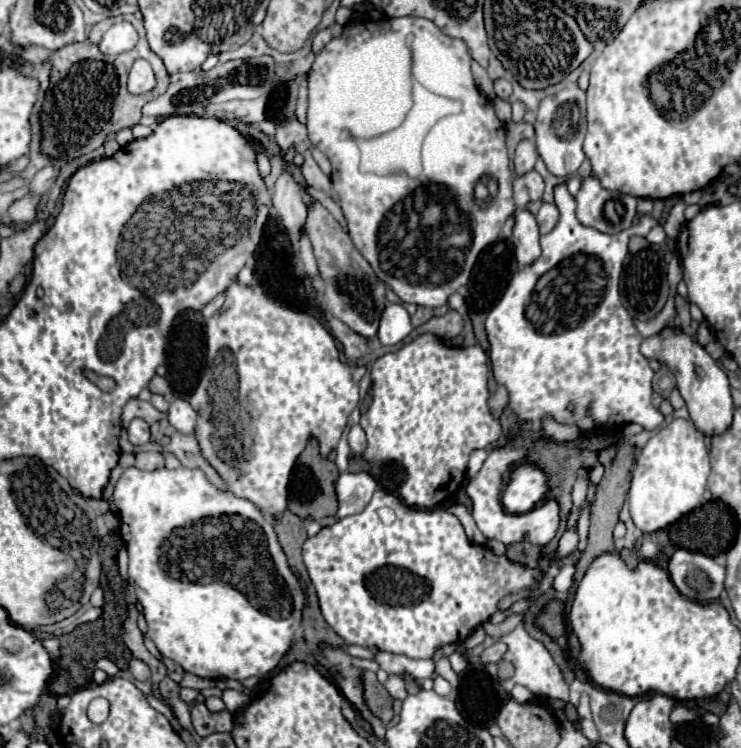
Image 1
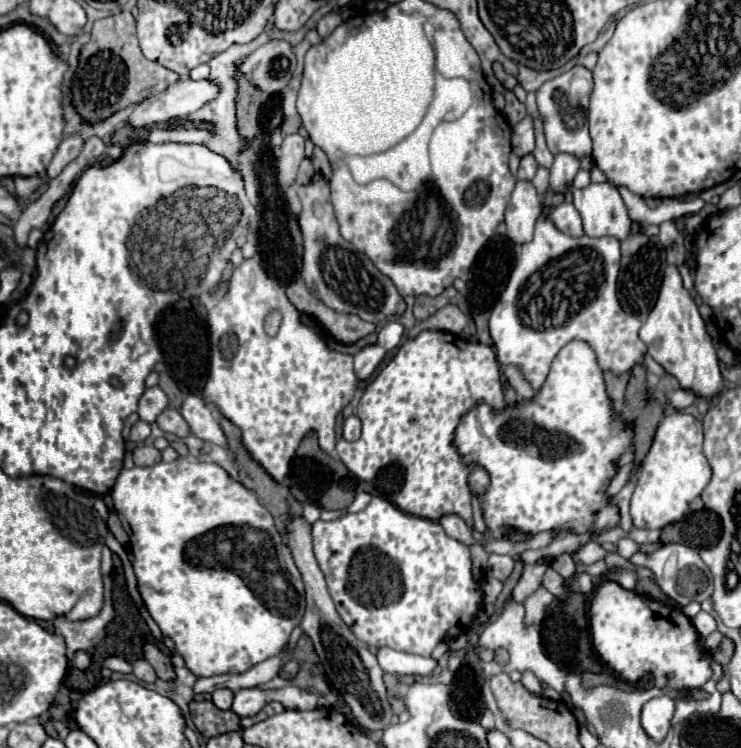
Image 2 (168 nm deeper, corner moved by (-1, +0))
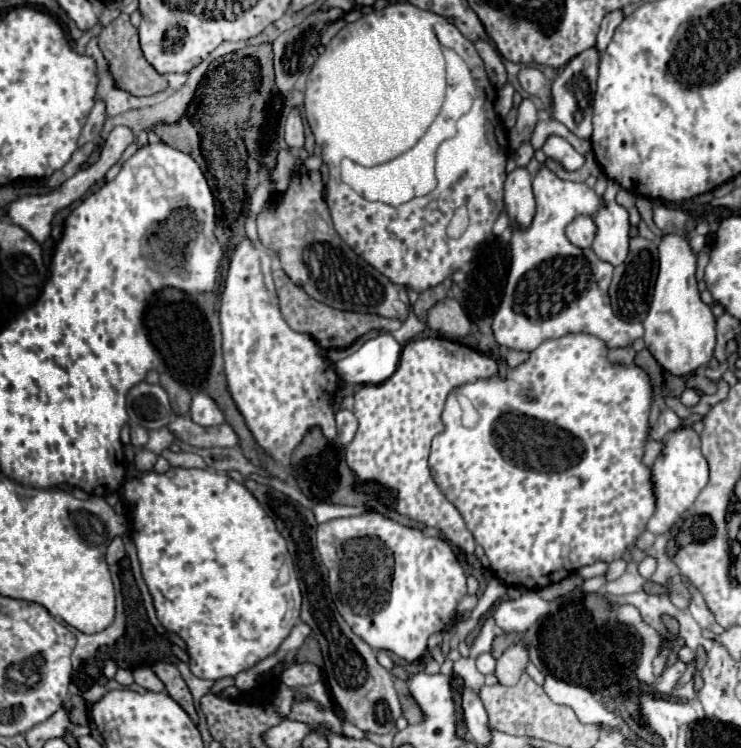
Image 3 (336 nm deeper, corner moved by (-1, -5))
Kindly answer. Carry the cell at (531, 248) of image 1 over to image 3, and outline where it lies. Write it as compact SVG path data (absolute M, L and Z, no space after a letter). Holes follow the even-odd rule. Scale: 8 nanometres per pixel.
M517 167L505 181L505 209L511 221L527 227L535 215L535 197L531 189L531 175L525 167Z

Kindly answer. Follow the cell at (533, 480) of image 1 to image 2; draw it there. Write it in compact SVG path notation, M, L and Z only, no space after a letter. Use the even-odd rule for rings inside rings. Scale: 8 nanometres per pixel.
M569 342L561 354L553 360L545 386L535 394L533 402L519 408L505 408L493 414L489 406L481 404L471 410L457 426L455 442L465 462L475 462L487 468L491 484L481 496L481 508L485 524L493 538L503 538L505 528L515 528L527 534L537 534L551 528L567 528L571 532L585 532L591 526L601 530L619 522L619 510L607 506L605 490L609 480L615 476L613 460L631 446L633 432L613 418L611 402L605 394L603 372L597 366L593 350L585 342Z

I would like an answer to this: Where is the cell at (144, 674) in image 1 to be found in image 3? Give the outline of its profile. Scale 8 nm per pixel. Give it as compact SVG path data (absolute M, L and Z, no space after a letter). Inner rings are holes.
M139 667L137 671L133 671L135 683L149 689L149 691L165 691L165 685L161 683L161 679L149 669L149 667Z

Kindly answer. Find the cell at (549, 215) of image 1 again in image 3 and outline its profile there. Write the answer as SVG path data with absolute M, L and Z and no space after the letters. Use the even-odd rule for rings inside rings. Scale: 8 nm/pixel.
M581 215L567 227L567 239L581 249L589 249L595 235L597 235L597 225L593 223L591 217Z

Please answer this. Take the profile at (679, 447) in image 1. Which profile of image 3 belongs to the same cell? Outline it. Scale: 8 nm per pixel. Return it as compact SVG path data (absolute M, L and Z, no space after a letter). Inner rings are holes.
M679 429L667 435L665 449L661 457L653 465L653 479L655 479L655 495L657 495L657 511L649 519L647 529L655 535L667 533L681 515L695 503L701 489L707 485L709 479L709 467L705 457L701 455L699 435L693 429Z

